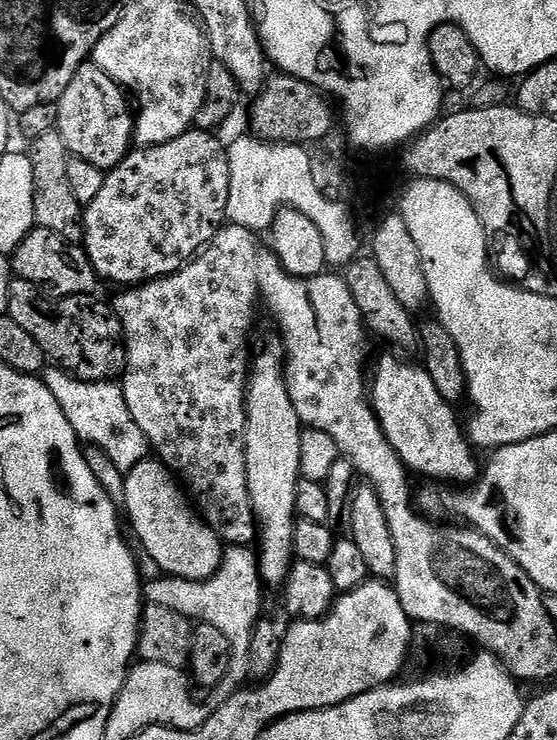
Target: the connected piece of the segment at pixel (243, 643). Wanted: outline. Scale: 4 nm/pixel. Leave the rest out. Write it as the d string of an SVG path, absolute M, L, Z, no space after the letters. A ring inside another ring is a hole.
M229 545L218 571L206 580L180 579L169 575L157 577L143 585L144 599L148 604L163 606L194 622L208 624L221 631L230 642L231 660L228 672L224 675L224 681L214 689L217 701L230 699L247 681L244 679L251 677L250 638L253 637L253 630L262 616L260 610L264 590L257 553L247 545Z

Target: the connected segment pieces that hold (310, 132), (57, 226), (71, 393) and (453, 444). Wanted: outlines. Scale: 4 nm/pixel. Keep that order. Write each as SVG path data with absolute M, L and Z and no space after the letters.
M277 71L275 74L269 75L264 81L264 89L255 93L252 104L252 128L260 140L271 142L273 144L298 144L303 146L315 145L316 141L326 137L334 130L332 124L332 108L329 97L323 92L319 92L313 84L302 82L293 76L287 76L285 72Z
M59 130L50 134L42 134L42 138L31 141L30 155L34 166L34 218L36 219L36 227L54 230L54 234L58 234L58 238L66 238L66 242L71 244L83 245L85 205L80 204L78 198L74 198L74 193L70 190L66 170L70 167L72 156Z
M55 366L45 367L42 379L50 394L58 398L62 414L70 418L70 426L74 426L81 441L85 445L101 447L123 474L134 470L138 462L149 459L150 445L146 434L138 430L138 422L134 422L130 406L126 406L123 387L116 380L79 380L66 369Z
M396 356L382 357L376 364L376 377L373 375L370 380L370 399L390 446L394 446L405 468L429 476L432 482L449 480L452 486L468 486L477 479L478 468L476 472L476 460L472 457L474 448L462 427L462 420L456 417L457 409L438 394L438 386L434 386L430 374L419 363L407 364Z

